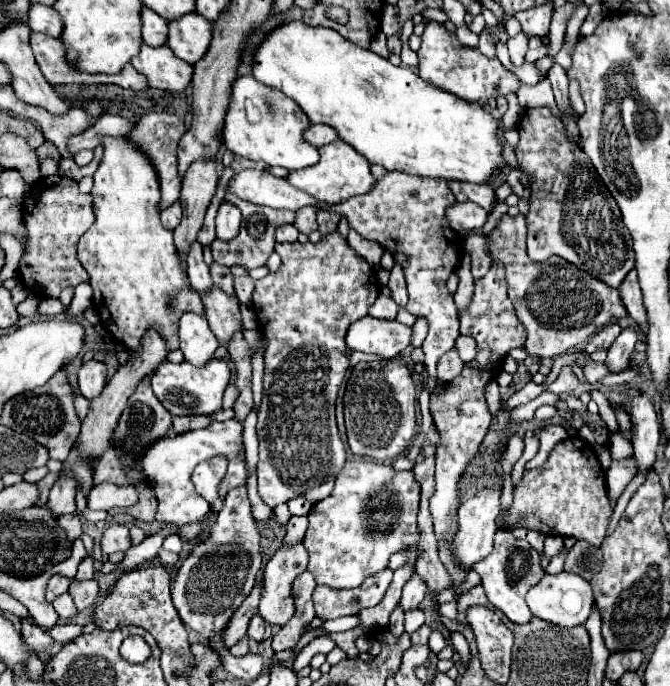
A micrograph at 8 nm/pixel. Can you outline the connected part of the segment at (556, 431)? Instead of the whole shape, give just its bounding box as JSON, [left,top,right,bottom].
[526,426,568,466]

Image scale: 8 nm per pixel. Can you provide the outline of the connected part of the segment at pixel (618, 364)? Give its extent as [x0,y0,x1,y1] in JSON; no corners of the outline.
[604,328,636,374]

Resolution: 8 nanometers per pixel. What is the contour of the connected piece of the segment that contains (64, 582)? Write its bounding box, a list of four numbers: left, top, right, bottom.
[46,574,70,602]

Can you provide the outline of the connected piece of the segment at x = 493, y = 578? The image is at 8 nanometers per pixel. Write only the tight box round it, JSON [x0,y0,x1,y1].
[472,530,544,624]

